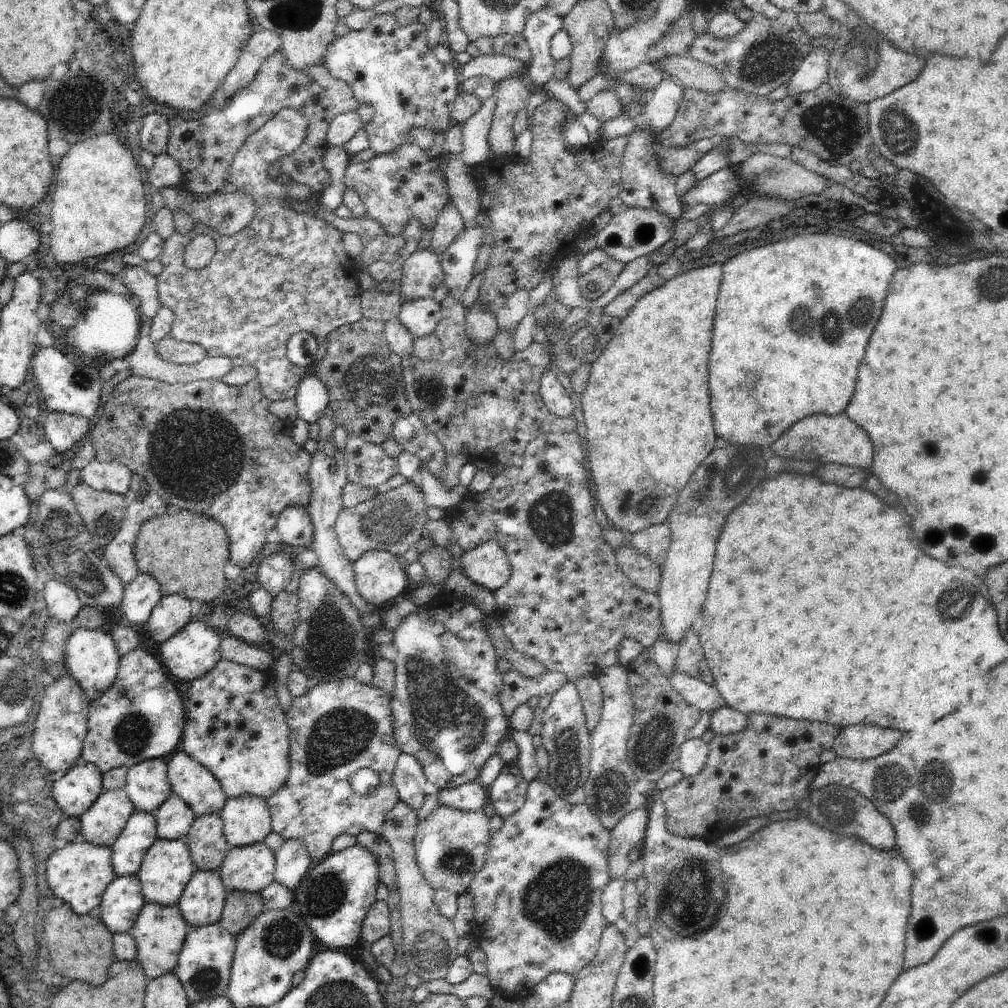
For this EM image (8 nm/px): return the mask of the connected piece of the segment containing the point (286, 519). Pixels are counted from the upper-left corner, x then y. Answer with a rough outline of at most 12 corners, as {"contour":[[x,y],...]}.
{"contour":[[288,506],[275,528],[284,544],[311,547],[305,506]]}

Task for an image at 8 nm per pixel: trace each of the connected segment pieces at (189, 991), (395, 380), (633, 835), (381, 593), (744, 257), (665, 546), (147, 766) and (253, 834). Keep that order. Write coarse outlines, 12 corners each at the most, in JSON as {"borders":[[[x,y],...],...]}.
{"borders":[[[186,935],[173,972],[189,1006],[226,994],[235,936]],[[382,320],[332,330],[334,428],[370,444],[414,413]],[[642,806],[611,830],[611,881],[624,877],[628,853],[642,844],[649,810]],[[391,552],[353,563],[358,594],[384,606],[412,586]],[[816,230],[722,268],[716,434],[844,412],[896,261]],[[667,522],[628,537],[656,564],[663,566],[671,541]],[[153,758],[127,771],[124,790],[138,812],[170,798],[168,765]],[[238,796],[220,811],[230,847],[264,842],[272,832],[265,798]]]}

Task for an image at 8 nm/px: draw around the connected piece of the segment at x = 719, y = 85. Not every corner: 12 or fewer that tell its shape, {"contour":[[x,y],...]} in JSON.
{"contour":[[670,56],[654,65],[684,89],[714,96],[728,87],[716,68]]}

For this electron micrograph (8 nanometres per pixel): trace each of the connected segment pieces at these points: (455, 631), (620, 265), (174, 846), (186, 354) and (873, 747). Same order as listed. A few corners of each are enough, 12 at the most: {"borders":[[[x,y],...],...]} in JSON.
{"borders":[[[470,600],[394,629],[394,738],[439,789],[509,732]],[[608,257],[580,277],[584,301],[598,300],[616,282],[625,263]],[[156,839],[137,874],[144,900],[177,906],[195,870],[185,839]],[[166,336],[156,343],[158,356],[179,365],[207,356],[202,345]],[[875,724],[841,729],[836,757],[870,760],[890,752],[904,733]]]}

